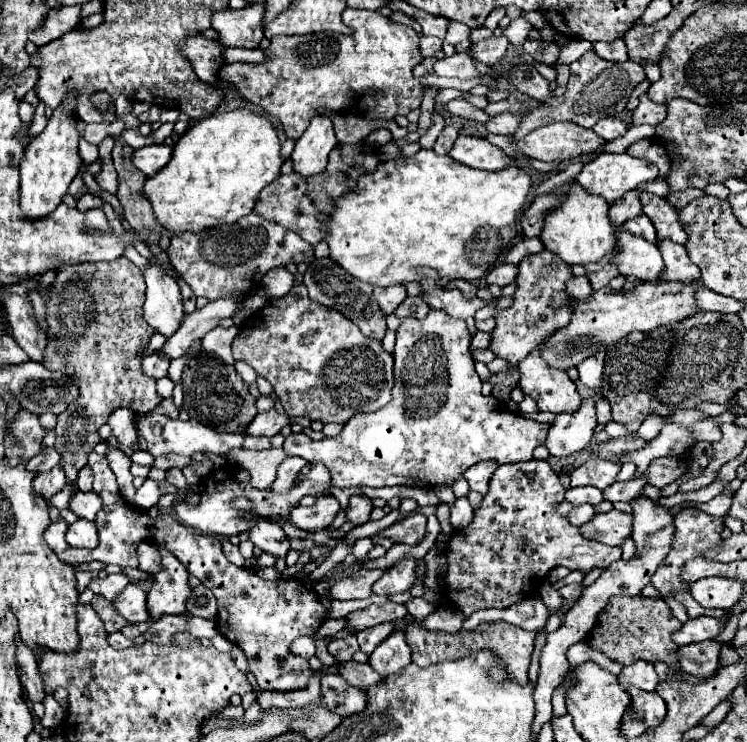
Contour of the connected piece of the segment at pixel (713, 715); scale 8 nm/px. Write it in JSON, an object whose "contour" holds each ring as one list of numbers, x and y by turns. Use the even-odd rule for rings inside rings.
{"contour":[[725,699,721,705,717,705,701,723,707,723,707,725,717,725,717,723,721,723,725,717,727,717,727,713,731,711,731,699]]}

